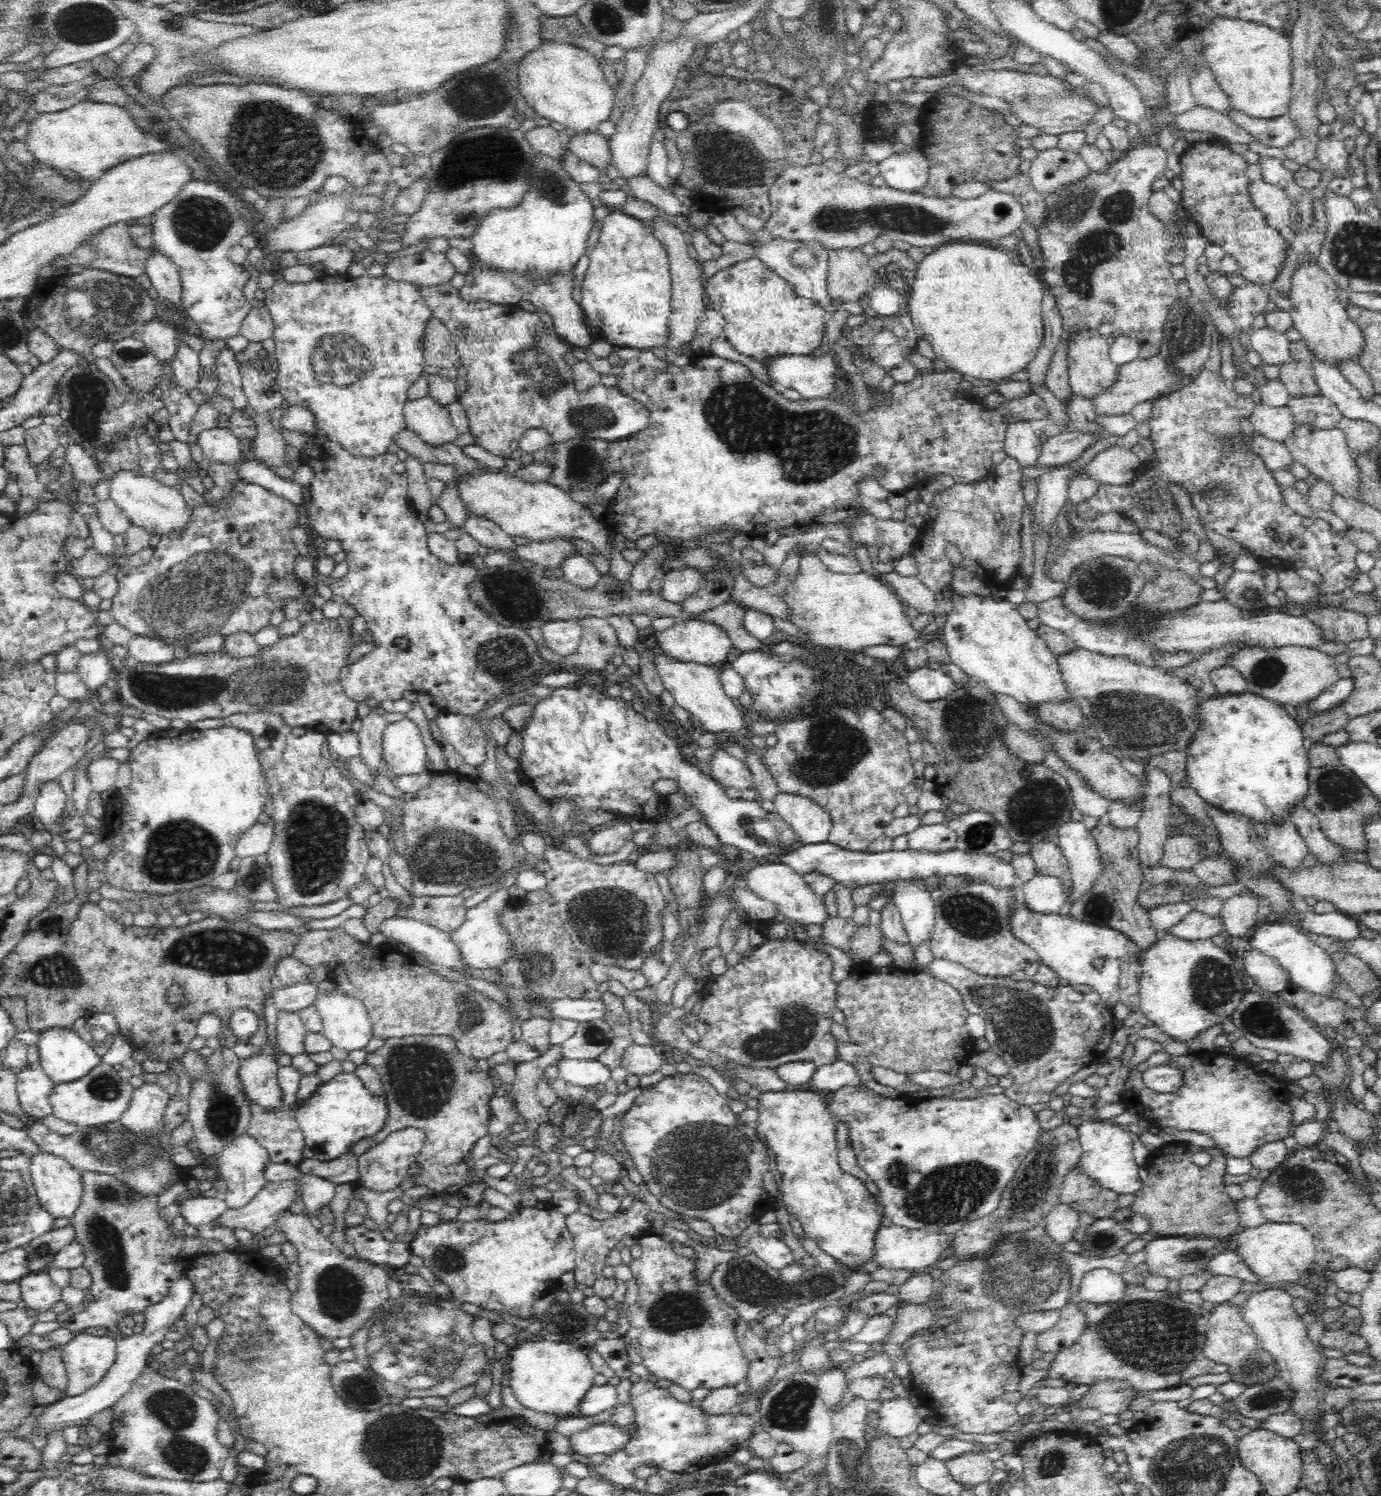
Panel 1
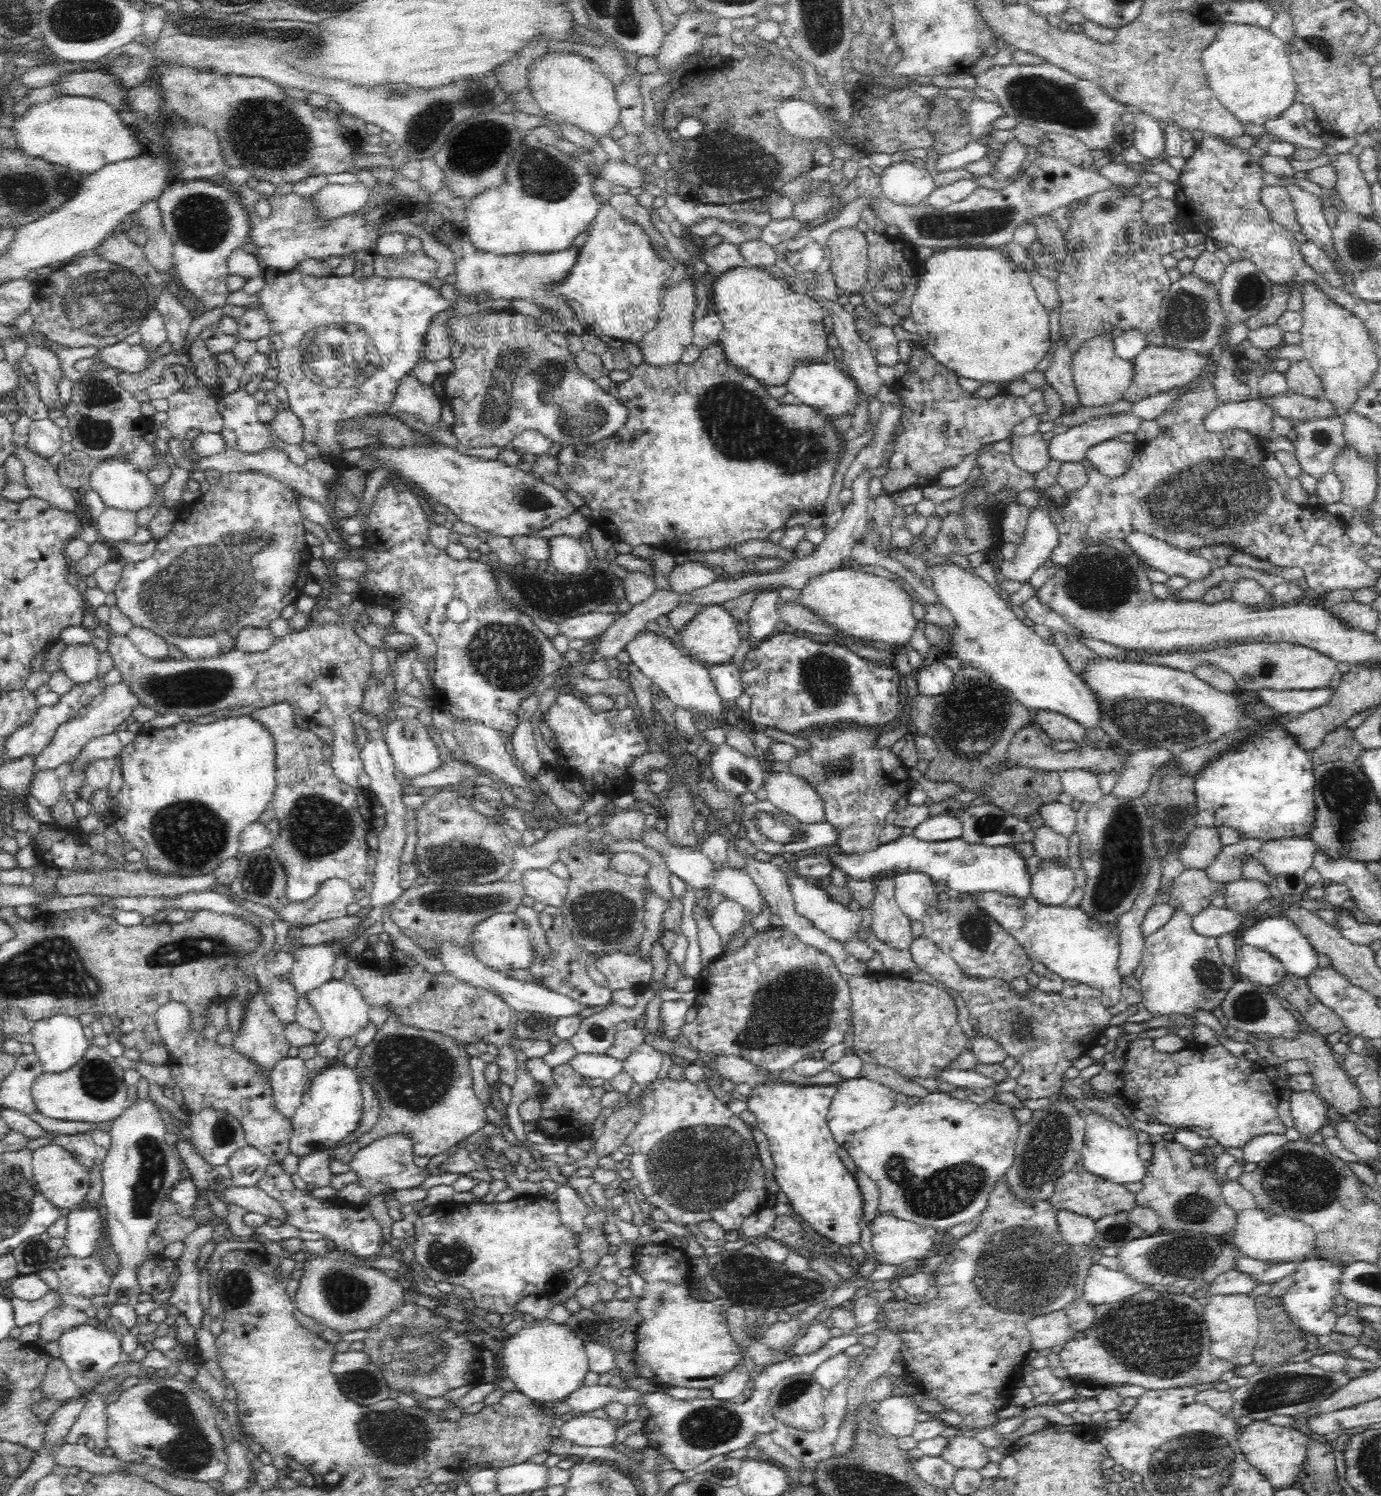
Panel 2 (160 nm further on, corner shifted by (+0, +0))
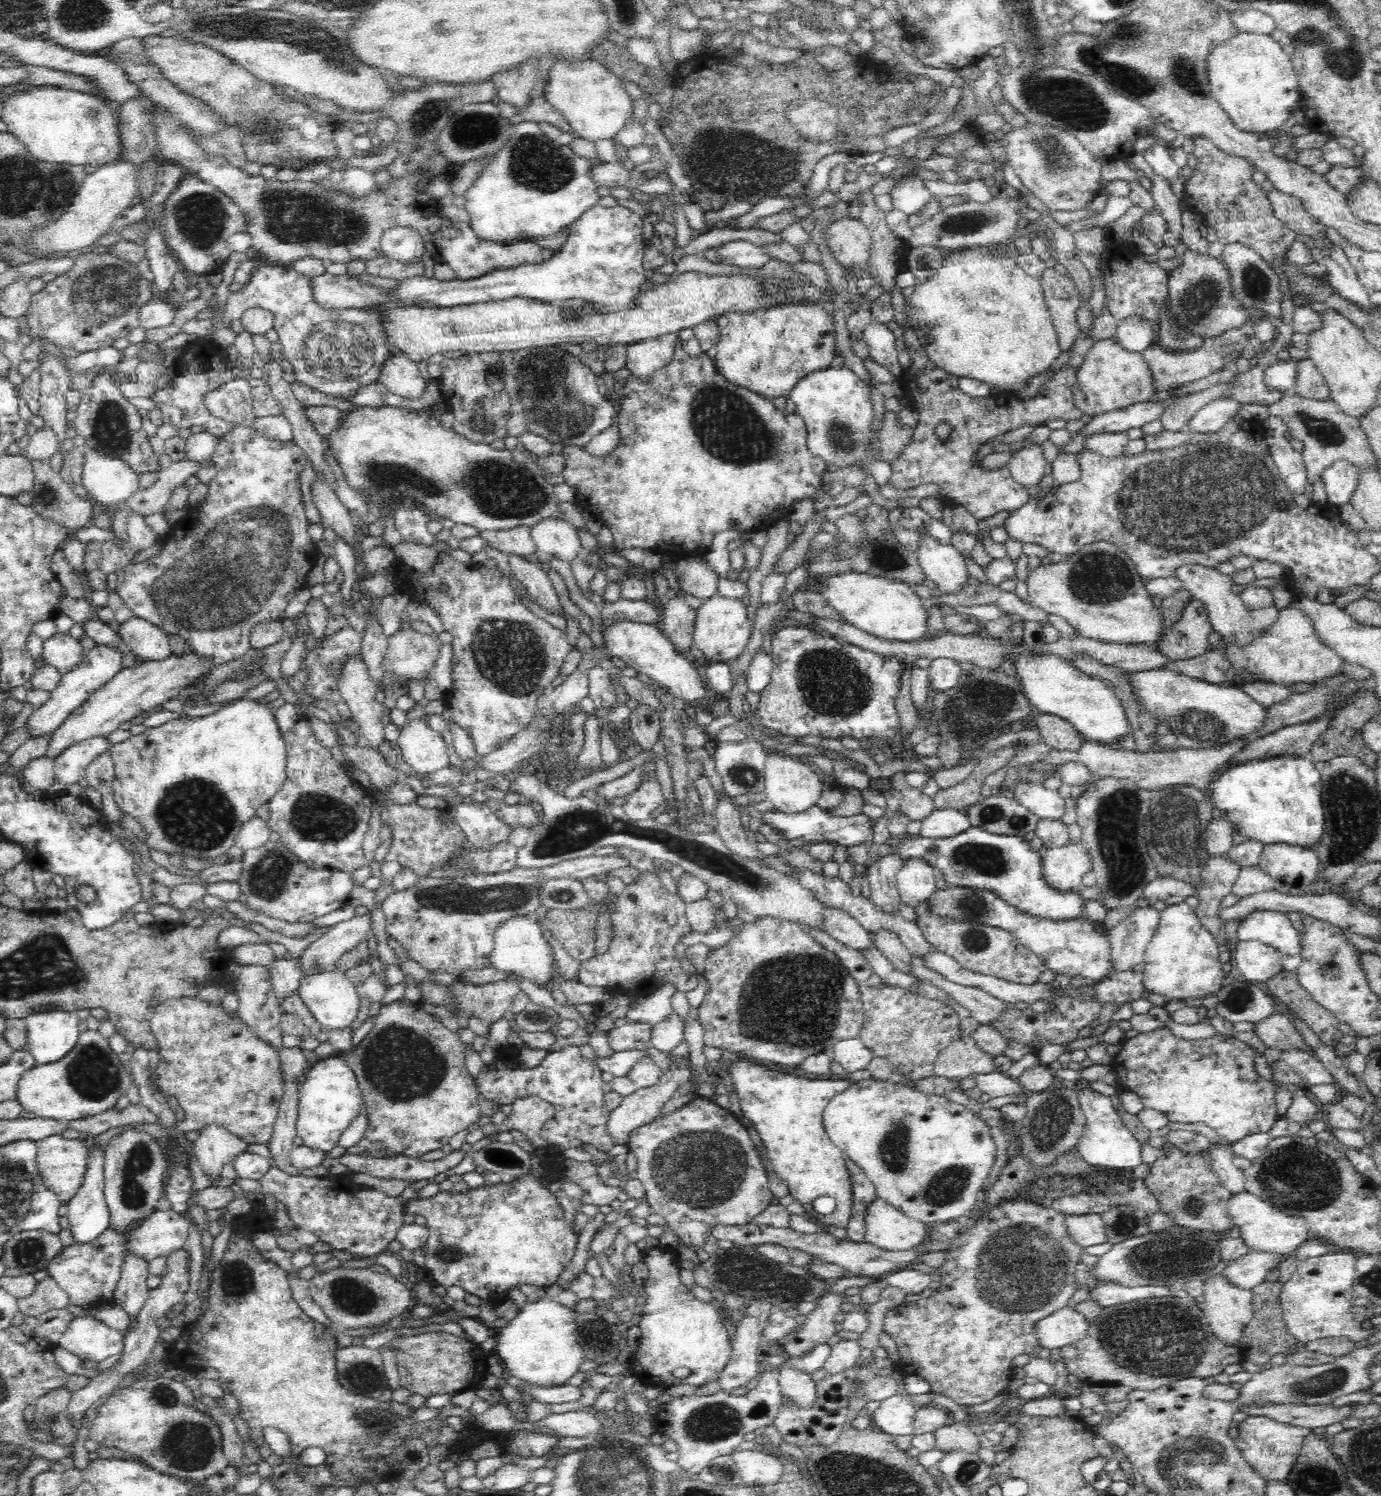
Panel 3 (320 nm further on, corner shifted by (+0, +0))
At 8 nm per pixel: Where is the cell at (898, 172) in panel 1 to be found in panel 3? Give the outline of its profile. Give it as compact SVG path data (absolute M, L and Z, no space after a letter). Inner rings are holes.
M906 176L899 178L892 188L890 188L893 208L902 210L907 215L914 214L922 210L931 199L926 180L920 176Z

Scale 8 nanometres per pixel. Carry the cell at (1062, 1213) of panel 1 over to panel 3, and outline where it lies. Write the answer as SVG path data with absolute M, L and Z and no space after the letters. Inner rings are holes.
M1098 1214L1068 1215L1065 1216L1065 1224L1072 1240L1082 1248L1098 1246L1108 1240L1108 1231Z

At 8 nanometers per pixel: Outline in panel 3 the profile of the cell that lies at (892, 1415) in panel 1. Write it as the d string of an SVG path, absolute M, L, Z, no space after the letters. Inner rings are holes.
M897 1392L886 1398L872 1413L874 1424L893 1437L913 1435L916 1406L912 1404L910 1396Z

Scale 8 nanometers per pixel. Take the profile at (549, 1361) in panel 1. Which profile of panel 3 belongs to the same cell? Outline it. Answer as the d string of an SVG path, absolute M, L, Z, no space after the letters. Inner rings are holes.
M552 1300L527 1302L505 1327L498 1330L493 1353L504 1362L510 1376L529 1386L550 1389L568 1384L587 1359L577 1339L576 1312Z

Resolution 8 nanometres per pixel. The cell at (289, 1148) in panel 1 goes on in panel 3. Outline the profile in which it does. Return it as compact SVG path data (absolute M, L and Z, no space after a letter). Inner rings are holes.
M174 998L159 1004L151 1018L151 1031L158 1039L160 1056L155 1082L166 1096L176 1097L186 1115L177 1125L179 1132L186 1134L200 1131L206 1124L220 1124L248 1145L270 1145L284 1094L277 1050L256 1038L241 1024L236 1014L230 1016L221 1005L198 998Z

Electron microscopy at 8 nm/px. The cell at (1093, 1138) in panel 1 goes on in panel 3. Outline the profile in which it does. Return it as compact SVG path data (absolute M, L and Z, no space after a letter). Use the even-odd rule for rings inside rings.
M1077 1085L1079 1104L1084 1112L1086 1125L1077 1145L1080 1157L1088 1164L1102 1169L1116 1169L1132 1172L1136 1166L1142 1164L1142 1145L1133 1133L1124 1127L1120 1114L1114 1108L1114 1098L1097 1093L1089 1085Z

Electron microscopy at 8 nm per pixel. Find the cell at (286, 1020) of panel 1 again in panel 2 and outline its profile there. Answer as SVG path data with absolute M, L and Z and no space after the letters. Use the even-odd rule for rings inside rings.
M274 977L269 986L268 1003L273 1010L274 1016L278 1018L284 1027L297 1022L296 1006L298 998L294 987L289 980L280 980Z

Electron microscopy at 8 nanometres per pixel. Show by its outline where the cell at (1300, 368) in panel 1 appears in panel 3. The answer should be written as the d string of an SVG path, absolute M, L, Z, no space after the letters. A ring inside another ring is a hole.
M1309 358L1298 363L1293 392L1304 399L1330 399L1330 390L1324 377Z

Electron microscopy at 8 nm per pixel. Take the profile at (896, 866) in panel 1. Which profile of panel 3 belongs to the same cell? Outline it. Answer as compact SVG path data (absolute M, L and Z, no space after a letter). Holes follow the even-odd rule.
M970 827L962 834L954 835L950 838L926 838L922 835L906 836L904 840L898 842L898 846L883 851L891 856L898 857L902 862L910 860L919 860L931 866L933 870L942 872L944 882L947 886L954 888L984 889L997 894L1004 902L1017 906L1018 909L1026 911L1031 915L1048 917L1053 919L1082 918L1086 909L1086 899L1078 893L1078 890L1070 890L1064 894L1055 892L1045 884L1042 879L1041 855L1033 850L1029 842L1019 836L1000 836L999 834L990 834L981 828Z

